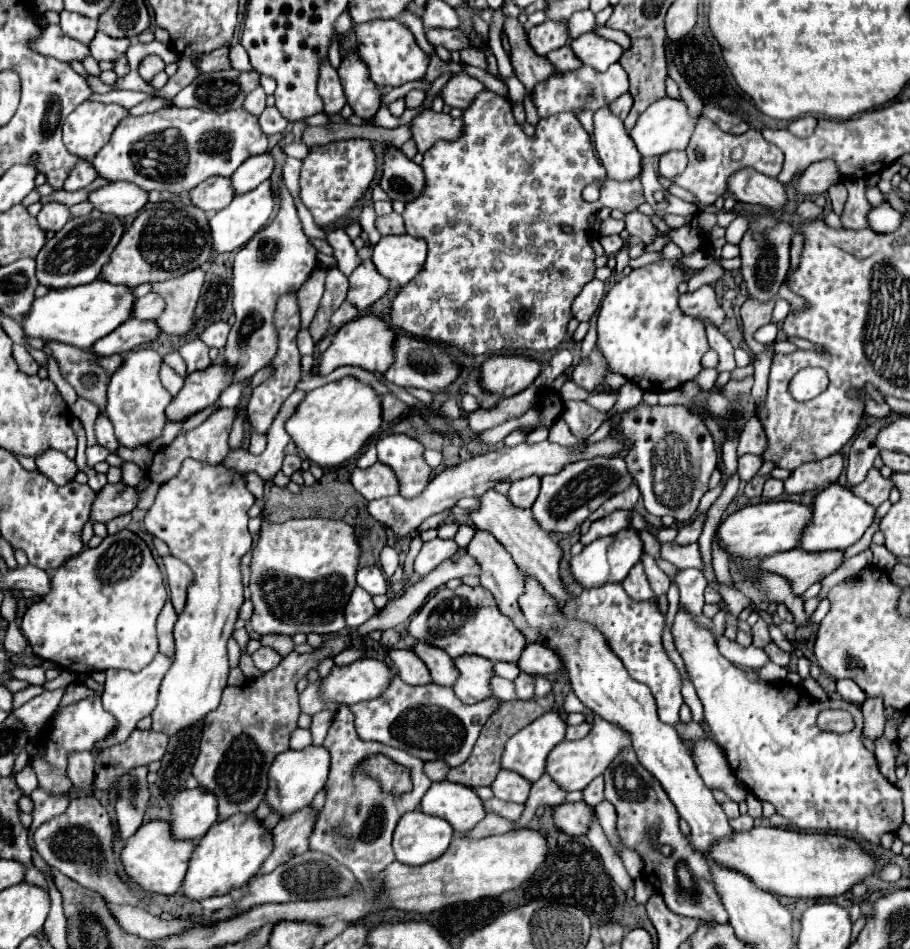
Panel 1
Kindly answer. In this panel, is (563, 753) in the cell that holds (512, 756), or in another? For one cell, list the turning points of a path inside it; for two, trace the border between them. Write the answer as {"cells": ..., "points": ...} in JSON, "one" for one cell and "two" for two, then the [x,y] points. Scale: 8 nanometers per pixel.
{"cells":"two","points":[[545,773],[548,754],[552,751],[552,748],[555,748],[558,744],[561,744],[565,739]]}

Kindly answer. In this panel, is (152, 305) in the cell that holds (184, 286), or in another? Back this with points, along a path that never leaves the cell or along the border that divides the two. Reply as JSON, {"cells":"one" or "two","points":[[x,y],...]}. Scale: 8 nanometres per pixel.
{"cells":"two","points":[[151,291],[158,294],[165,304],[164,310],[162,310],[160,317],[156,321]]}

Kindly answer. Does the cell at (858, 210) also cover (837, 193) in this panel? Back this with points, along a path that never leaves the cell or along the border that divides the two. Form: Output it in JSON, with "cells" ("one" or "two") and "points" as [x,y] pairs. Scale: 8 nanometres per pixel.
{"cells":"two","points":[[840,217],[843,214],[848,199],[847,188],[843,183]]}

